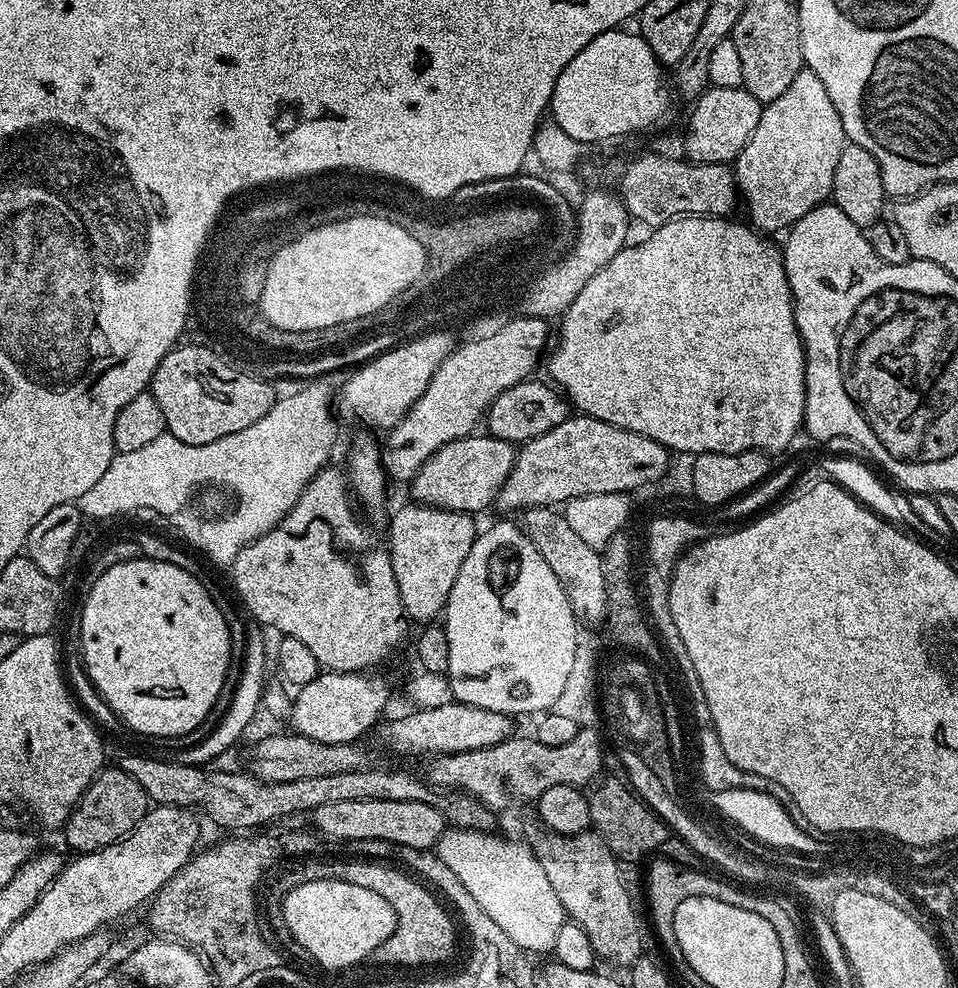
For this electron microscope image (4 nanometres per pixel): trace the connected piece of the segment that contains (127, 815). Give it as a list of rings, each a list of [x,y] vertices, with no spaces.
[[[119,766],[105,767],[97,772],[77,802],[76,809],[62,825],[64,840],[73,848],[73,853],[97,852],[123,840],[128,833],[133,832],[138,822],[142,822],[142,818],[148,813],[149,807],[146,790],[142,790],[142,786],[138,786],[138,782],[130,778],[130,774],[123,772]]]

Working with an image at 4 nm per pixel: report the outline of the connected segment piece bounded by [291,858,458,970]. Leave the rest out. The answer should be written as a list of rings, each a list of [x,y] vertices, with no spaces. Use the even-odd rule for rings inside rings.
[[[296,858],[291,861],[293,885],[305,884],[311,880],[337,880],[350,882],[354,886],[363,886],[365,890],[380,892],[396,915],[396,929],[386,942],[382,942],[380,961],[387,960],[389,965],[395,961],[405,963],[410,970],[429,964],[446,956],[452,947],[452,941],[458,938],[458,931],[448,917],[449,909],[439,904],[437,893],[425,886],[415,875],[407,871],[399,872],[388,864],[379,864],[376,860],[316,860],[320,858]]]

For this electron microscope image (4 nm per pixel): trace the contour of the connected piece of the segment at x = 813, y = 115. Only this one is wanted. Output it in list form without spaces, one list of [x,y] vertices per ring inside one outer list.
[[[801,70],[798,78],[794,78],[794,82],[790,82],[790,86],[778,94],[778,98],[761,107],[758,126],[754,126],[750,142],[734,161],[736,187],[743,207],[744,204],[748,207],[747,219],[751,227],[764,234],[773,234],[779,228],[784,230],[796,224],[803,216],[810,214],[810,210],[825,203],[832,194],[834,170],[838,170],[838,158],[845,143],[842,118],[838,118],[838,110],[834,110],[830,94],[826,94],[826,86],[822,86],[813,72]]]

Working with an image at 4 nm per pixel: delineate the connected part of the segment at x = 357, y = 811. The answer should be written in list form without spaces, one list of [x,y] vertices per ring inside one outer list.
[[[415,800],[414,802],[329,802],[326,806],[318,806],[314,813],[315,831],[321,837],[329,836],[332,840],[385,840],[388,844],[399,847],[416,847],[435,849],[441,834],[446,830],[446,816],[432,805],[432,802]]]

